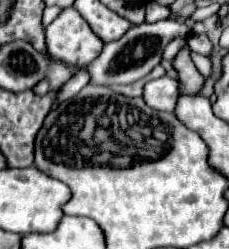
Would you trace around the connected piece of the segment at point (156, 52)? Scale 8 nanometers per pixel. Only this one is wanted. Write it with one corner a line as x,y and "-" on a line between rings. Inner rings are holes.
174,19
132,25
120,39
116,39
112,43
104,43
102,53
90,65
84,65
84,67
66,65
66,67
70,69
72,75
76,75
78,71
88,71
92,85
106,85
106,87
110,87
110,85
134,83
134,81
142,79
142,77
146,77
162,61
162,53
164,53
166,45
172,39
188,37
190,33
192,33
192,27
188,27
186,23
178,23

